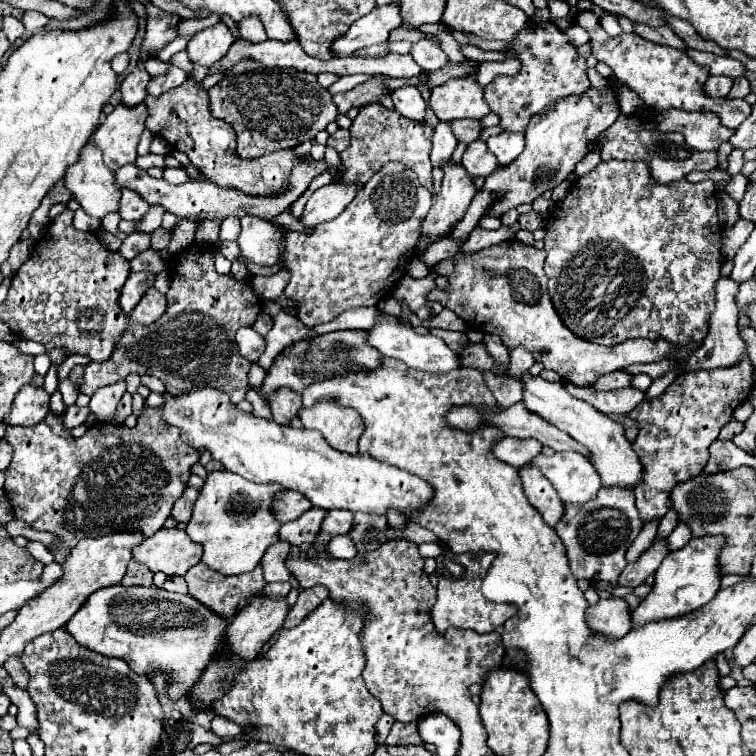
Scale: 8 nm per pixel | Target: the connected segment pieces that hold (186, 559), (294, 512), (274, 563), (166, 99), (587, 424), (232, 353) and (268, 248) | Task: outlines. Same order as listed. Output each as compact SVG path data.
M159 529L133 549L133 557L149 565L153 573L163 571L169 577L185 575L201 561L201 545L193 543L181 529Z
M285 491L273 501L273 513L281 523L301 517L309 507L309 499L297 491Z
M277 541L267 549L267 553L261 559L263 571L265 571L265 581L275 583L275 581L289 581L291 573L285 569L285 557L289 555L291 545L285 541Z
M187 77L187 81L161 97L145 97L149 119L147 129L165 139L171 147L187 153L191 163L207 175L219 187L235 187L249 195L275 195L283 193L283 185L289 183L289 173L299 161L293 149L281 149L267 153L255 161L243 161L235 155L235 133L233 127L209 113L209 93L199 81Z
M529 371L521 373L519 381L523 383L523 405L531 413L539 415L543 421L555 425L557 429L569 433L575 441L583 443L593 453L591 463L597 469L605 487L611 485L617 485L621 489L635 487L635 483L641 479L641 461L631 449L631 443L625 437L625 429L619 423L597 411L587 401L569 395L569 391L561 383L549 383L541 377L533 377Z
M191 245L189 249L177 253L171 259L171 287L167 291L167 311L163 313L161 321L155 321L153 325L133 325L125 329L121 335L121 341L117 341L109 361L95 363L91 361L85 367L83 373L83 383L79 387L81 393L93 395L95 389L123 381L129 373L139 373L139 375L153 375L161 379L167 387L167 393L171 395L183 395L195 387L213 387L219 389L227 395L231 395L233 403L239 403L245 399L249 383L247 383L247 373L251 363L241 357L237 343L235 343L235 331L239 327L251 327L257 313L261 311L261 299L253 293L251 285L247 281L237 281L231 275L219 275L213 265L213 249L211 247L199 247Z
M241 217L241 233L237 243L241 253L253 263L275 265L279 257L279 239L281 231L269 221L259 217Z

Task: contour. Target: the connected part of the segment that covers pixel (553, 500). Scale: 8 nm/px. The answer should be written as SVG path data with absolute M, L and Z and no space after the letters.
M525 465L519 469L519 477L523 483L523 491L529 503L543 515L543 519L555 527L555 523L563 517L563 501L557 497L557 491L549 481L541 475L541 471L533 465Z

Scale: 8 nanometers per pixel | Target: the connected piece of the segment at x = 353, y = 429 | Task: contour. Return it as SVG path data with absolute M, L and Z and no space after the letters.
M323 397L321 401L317 401L317 405L301 407L299 419L303 427L317 429L333 449L357 453L363 425L361 415L355 409L337 405L333 397Z

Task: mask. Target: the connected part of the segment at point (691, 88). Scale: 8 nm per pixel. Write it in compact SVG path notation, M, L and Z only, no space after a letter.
M580 11L575 17L575 23L585 27L591 35L591 47L593 47L593 55L607 63L613 69L613 75L625 83L629 89L633 89L651 109L655 111L665 111L665 109L685 109L685 111L711 111L715 113L721 123L729 129L737 129L751 113L751 105L743 99L731 101L731 99L711 99L705 95L703 85L709 77L709 69L705 69L703 65L697 65L687 51L679 51L673 47L665 47L665 45L657 45L651 41L641 39L635 33L621 33L621 37L611 39L599 19L591 13L591 11Z

